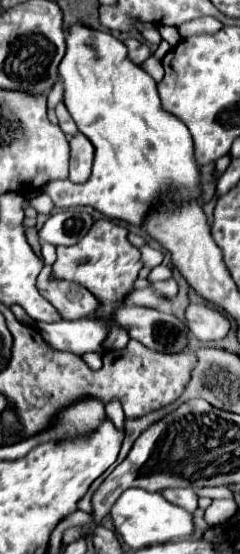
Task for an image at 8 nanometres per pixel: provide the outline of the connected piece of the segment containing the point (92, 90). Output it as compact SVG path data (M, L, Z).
M74 25L72 31L68 31L66 35L66 55L60 63L60 77L62 77L62 83L64 83L64 105L66 109L70 111L72 119L76 121L78 125L78 131L84 133L88 139L92 139L92 145L96 149L96 155L94 155L94 167L92 167L92 177L82 183L82 185L76 185L76 183L70 183L68 179L62 179L62 181L54 181L54 183L48 183L44 187L44 193L48 193L54 201L56 207L64 209L64 207L78 207L78 205L90 205L94 207L96 211L104 213L106 217L110 219L122 219L122 221L128 221L132 225L142 225L142 221L154 211L154 207L160 207L162 203L168 203L172 207L180 207L182 205L190 205L192 201L200 203L202 201L202 177L200 177L200 167L194 159L194 143L192 143L192 137L190 137L190 131L188 127L176 117L172 115L170 111L166 111L162 107L162 101L160 101L160 95L156 91L156 81L150 79L150 75L146 75L146 71L142 71L136 63L132 63L126 55L126 45L118 39L114 39L110 33L102 33L102 31L92 31L84 25Z

